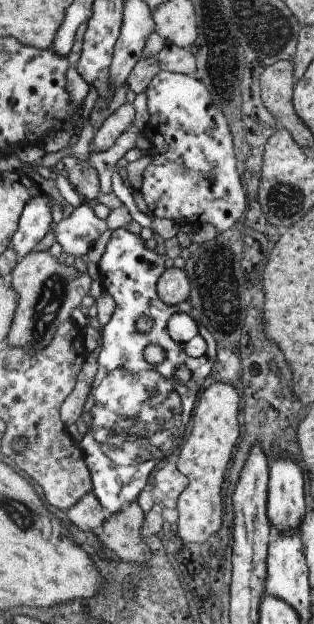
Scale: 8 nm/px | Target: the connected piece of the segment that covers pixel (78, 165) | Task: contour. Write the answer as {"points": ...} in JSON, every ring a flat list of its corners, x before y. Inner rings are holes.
{"points":[[69,156,64,161,64,167,67,171,68,181,82,200,99,196,98,176,89,161,78,161]]}

